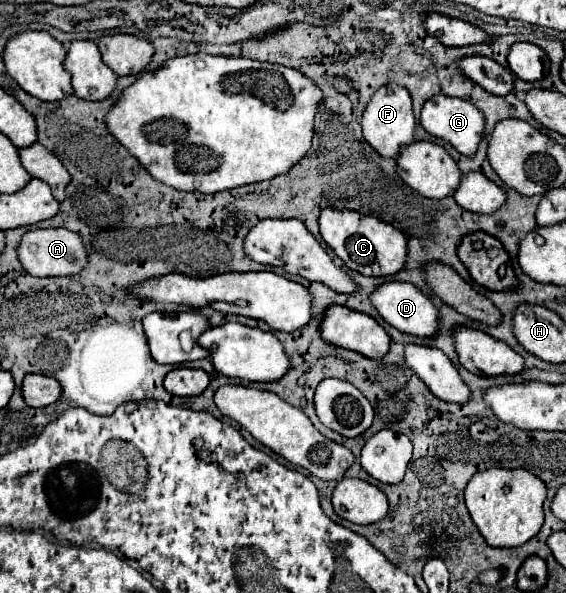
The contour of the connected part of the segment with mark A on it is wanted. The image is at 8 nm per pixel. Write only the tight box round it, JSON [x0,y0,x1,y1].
[17,229,87,277]

